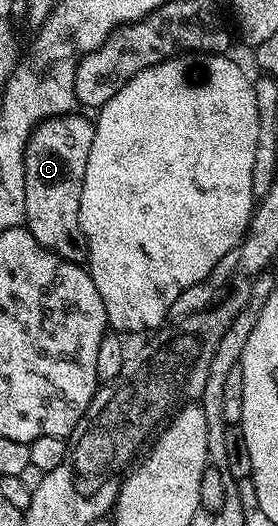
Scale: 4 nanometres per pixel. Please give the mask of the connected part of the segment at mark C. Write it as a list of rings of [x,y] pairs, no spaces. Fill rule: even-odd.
[[[71,111],[39,121],[26,140],[24,155],[25,228],[46,249],[79,263],[86,261],[86,236],[80,227],[80,195],[93,138],[94,121]]]

